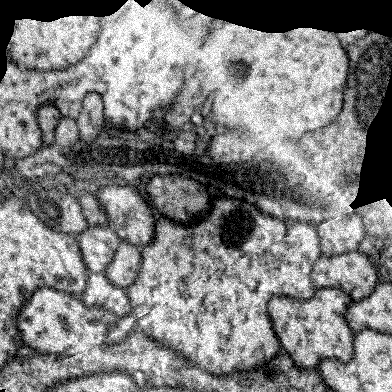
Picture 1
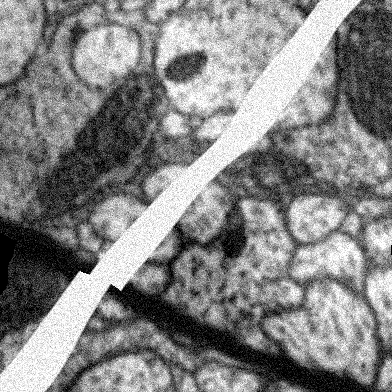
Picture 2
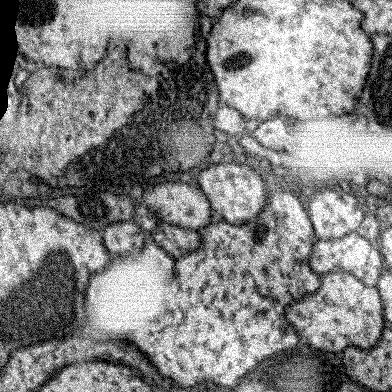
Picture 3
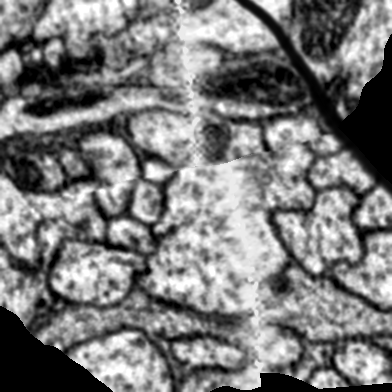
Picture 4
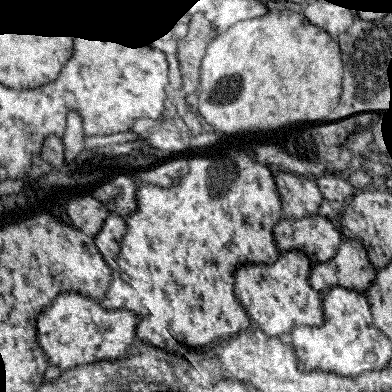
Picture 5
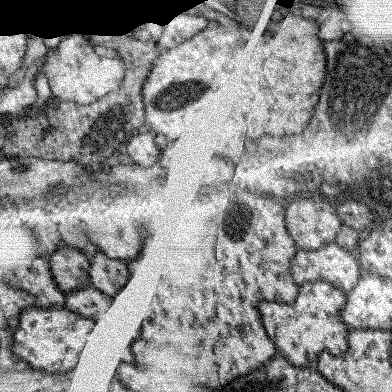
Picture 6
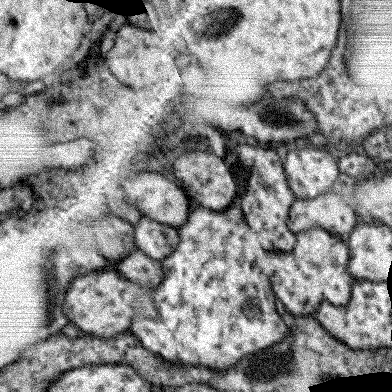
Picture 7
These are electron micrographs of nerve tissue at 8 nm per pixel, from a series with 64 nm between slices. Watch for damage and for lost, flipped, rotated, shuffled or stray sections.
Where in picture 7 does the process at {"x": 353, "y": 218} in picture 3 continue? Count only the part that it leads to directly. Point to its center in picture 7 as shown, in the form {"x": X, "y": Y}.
{"x": 309, "y": 172}

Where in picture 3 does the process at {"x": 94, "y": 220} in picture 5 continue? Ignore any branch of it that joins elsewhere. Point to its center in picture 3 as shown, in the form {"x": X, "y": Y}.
{"x": 124, "y": 240}

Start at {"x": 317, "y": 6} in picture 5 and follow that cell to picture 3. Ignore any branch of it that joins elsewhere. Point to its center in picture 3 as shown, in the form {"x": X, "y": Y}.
{"x": 381, "y": 16}

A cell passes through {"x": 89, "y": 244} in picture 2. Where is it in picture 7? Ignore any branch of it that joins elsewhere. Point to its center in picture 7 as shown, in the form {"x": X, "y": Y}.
{"x": 122, "y": 208}

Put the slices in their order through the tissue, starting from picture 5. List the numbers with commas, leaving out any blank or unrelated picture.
5, 1, 4, 6, 7, 2, 3

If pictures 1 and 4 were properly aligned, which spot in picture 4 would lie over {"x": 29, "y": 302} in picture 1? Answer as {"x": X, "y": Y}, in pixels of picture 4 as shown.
{"x": 52, "y": 256}

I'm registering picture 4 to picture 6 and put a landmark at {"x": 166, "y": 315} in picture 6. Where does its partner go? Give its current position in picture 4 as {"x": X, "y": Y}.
{"x": 186, "y": 226}

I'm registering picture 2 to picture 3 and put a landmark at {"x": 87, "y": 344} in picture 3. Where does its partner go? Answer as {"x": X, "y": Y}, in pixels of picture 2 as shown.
{"x": 102, "y": 339}

